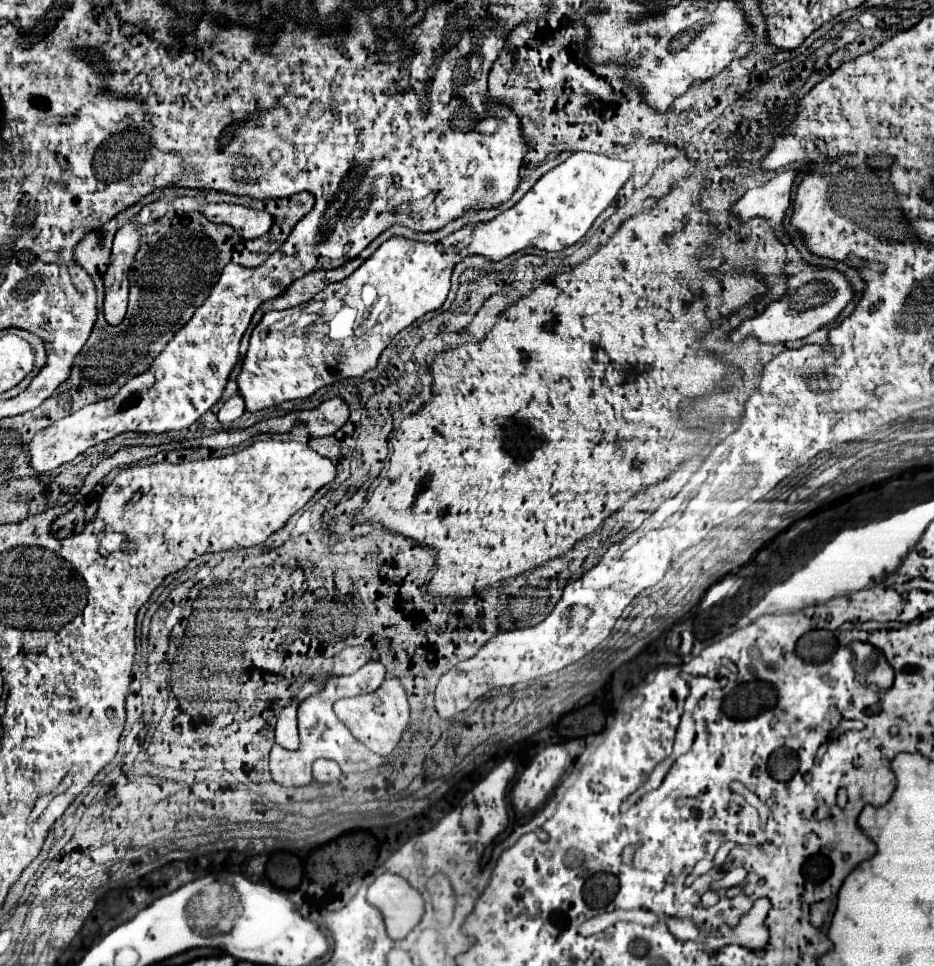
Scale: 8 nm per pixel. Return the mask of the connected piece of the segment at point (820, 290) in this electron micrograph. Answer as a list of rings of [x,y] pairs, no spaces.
[[[787,242],[787,258],[789,258],[787,294],[779,302],[769,304],[765,308],[765,312],[761,312],[759,316],[745,320],[737,330],[733,330],[729,334],[729,340],[741,342],[747,336],[757,338],[759,342],[781,342],[781,344],[789,342],[789,340],[799,340],[799,338],[805,338],[805,336],[813,334],[815,330],[831,324],[843,312],[843,308],[853,300],[851,282],[839,270],[815,268],[815,266],[807,264],[791,242]]]

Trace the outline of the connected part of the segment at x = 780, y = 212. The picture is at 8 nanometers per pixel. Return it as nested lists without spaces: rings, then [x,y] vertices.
[[[785,170],[773,176],[769,182],[747,190],[741,200],[731,208],[743,222],[753,216],[763,216],[771,222],[771,228],[779,238],[787,238],[787,230],[783,228],[783,218],[789,208],[789,192],[793,188],[793,180],[797,170]]]

